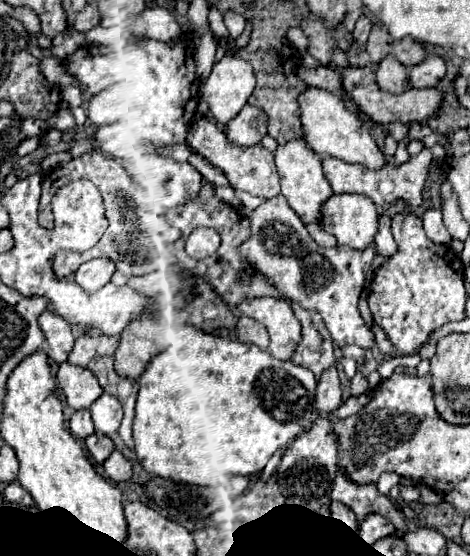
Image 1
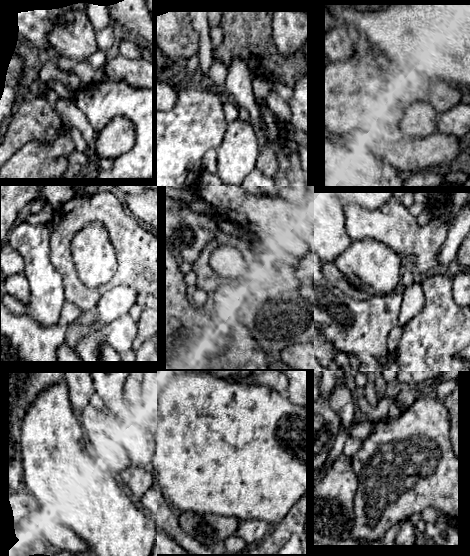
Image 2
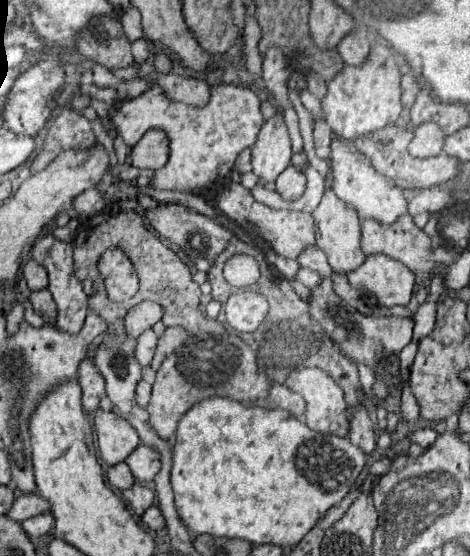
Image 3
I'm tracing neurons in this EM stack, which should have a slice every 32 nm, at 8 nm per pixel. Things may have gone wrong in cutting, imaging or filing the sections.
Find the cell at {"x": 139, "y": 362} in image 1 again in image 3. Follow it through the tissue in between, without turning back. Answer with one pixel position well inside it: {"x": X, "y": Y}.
{"x": 209, "y": 365}

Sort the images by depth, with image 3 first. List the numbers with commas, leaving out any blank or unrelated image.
3, 2, 1

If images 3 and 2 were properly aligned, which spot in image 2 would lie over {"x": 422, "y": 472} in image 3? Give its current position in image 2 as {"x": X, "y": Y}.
{"x": 401, "y": 435}

